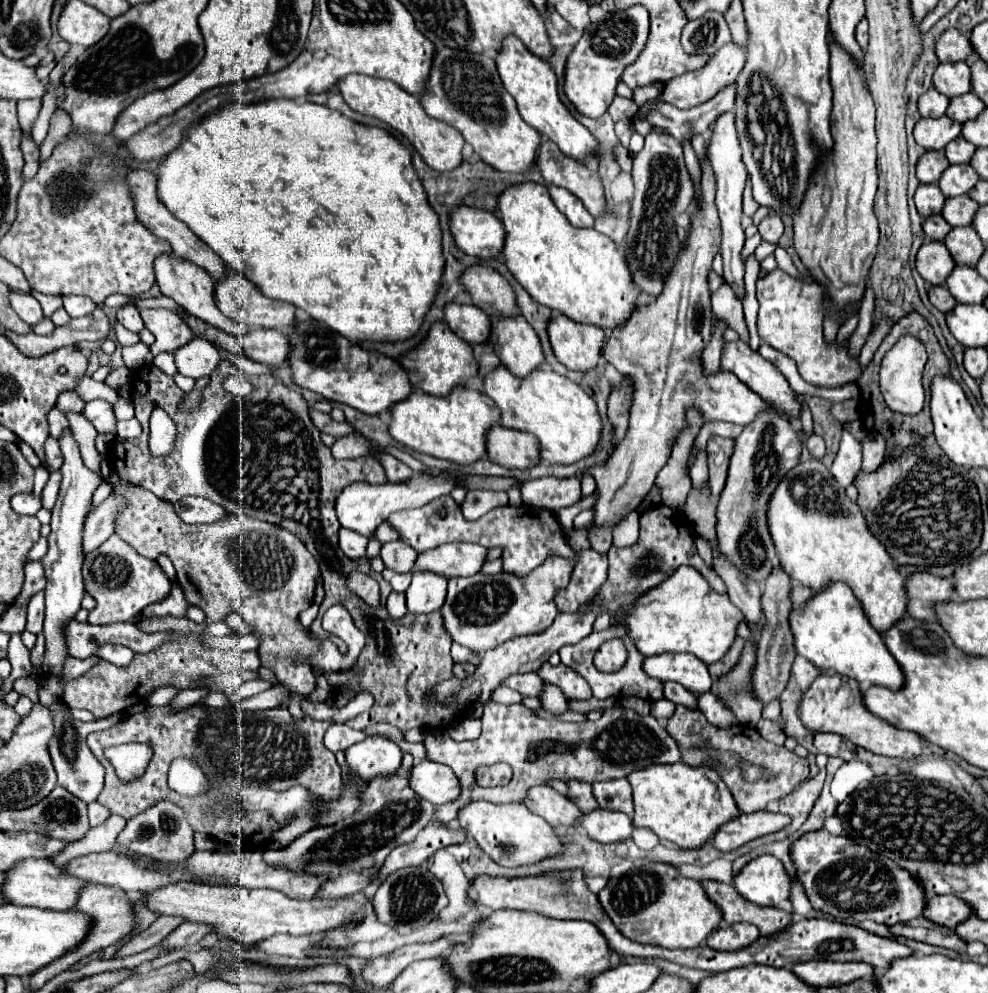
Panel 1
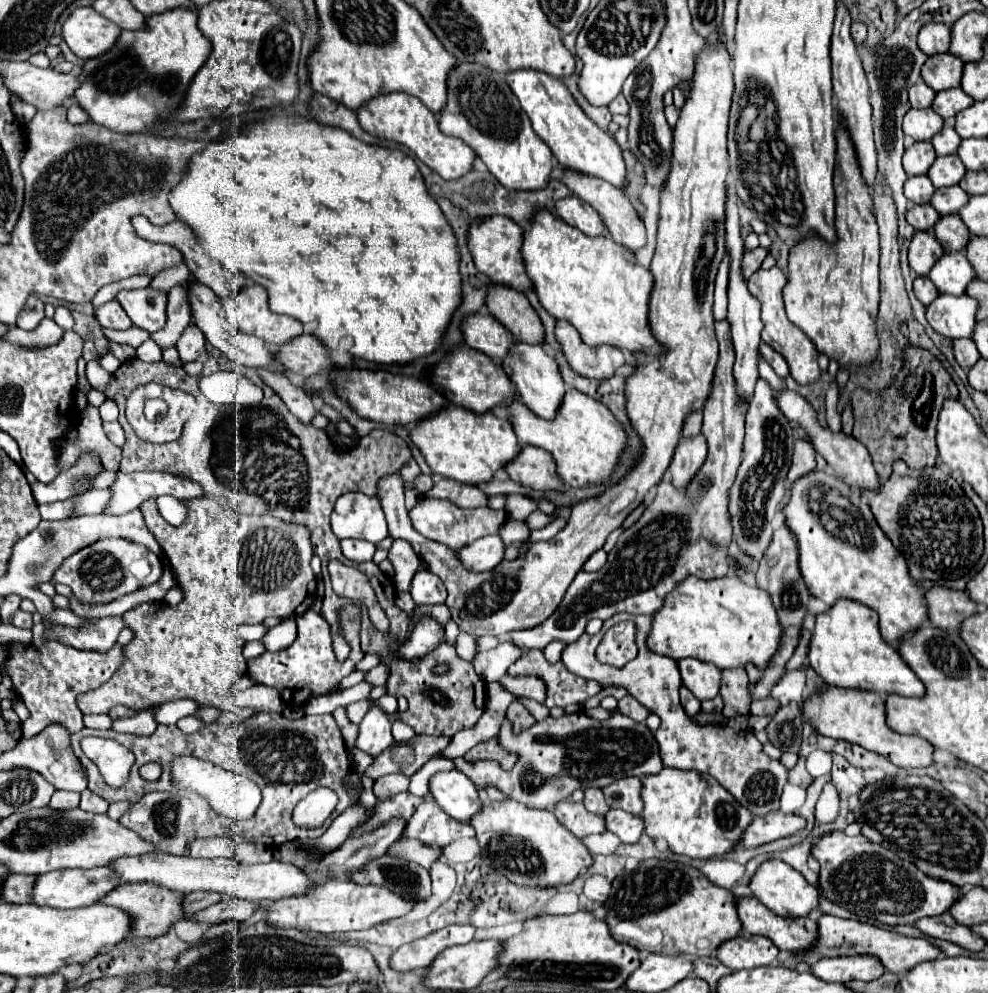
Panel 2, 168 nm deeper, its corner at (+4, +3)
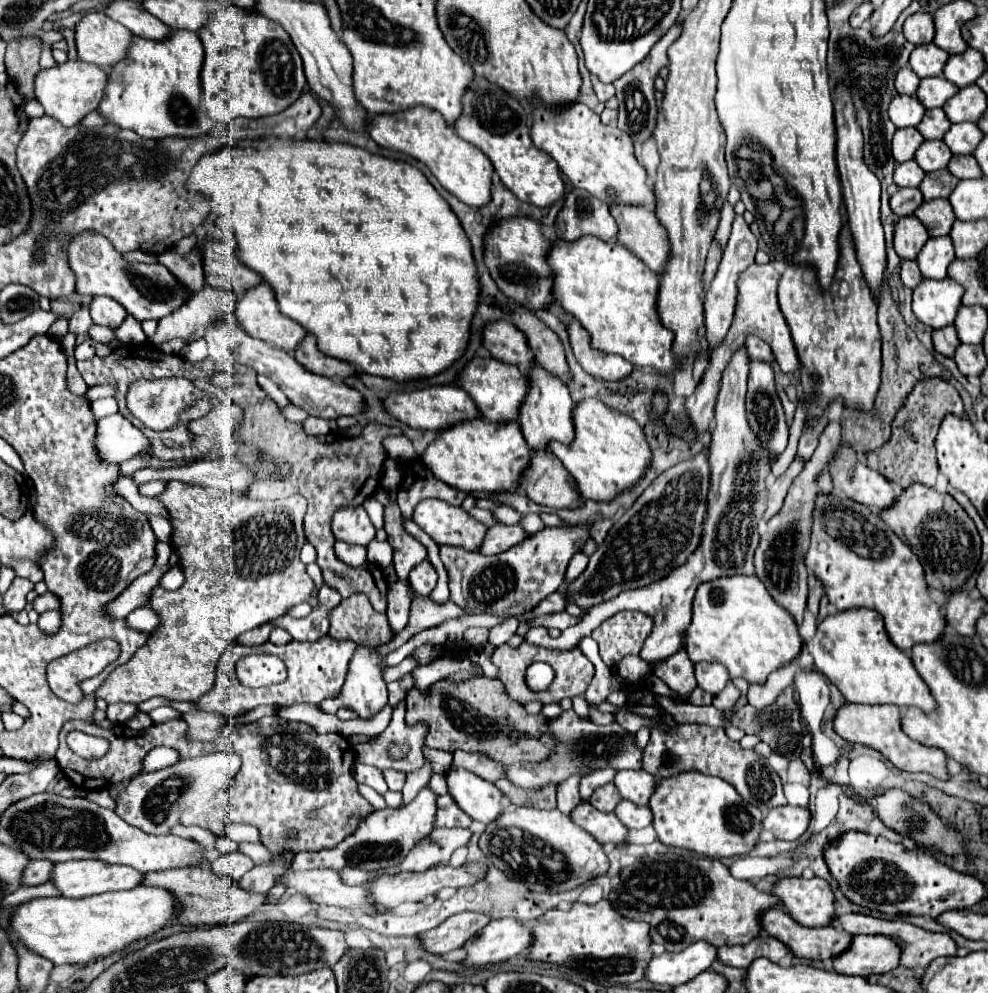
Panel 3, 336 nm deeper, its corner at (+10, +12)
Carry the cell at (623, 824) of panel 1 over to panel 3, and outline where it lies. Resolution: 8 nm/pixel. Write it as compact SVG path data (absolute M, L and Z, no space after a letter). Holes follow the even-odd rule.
M626 800L618 802L618 808L614 810L614 814L626 828L646 828L652 822L652 812L648 806L636 806Z

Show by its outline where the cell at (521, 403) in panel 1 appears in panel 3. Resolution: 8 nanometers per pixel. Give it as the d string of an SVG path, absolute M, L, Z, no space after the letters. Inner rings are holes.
M580 400L574 406L574 440L570 444L558 444L558 442L550 442L550 452L554 456L560 458L560 462L568 468L568 472L572 474L572 478L578 484L578 490L590 490L590 498L592 500L610 500L614 498L618 492L632 488L640 476L644 474L646 466L650 464L650 448L648 442L644 438L642 428L626 414L608 410L600 400Z

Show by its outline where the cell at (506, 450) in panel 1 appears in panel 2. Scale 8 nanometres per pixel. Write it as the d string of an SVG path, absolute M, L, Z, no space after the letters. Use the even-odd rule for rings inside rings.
M524 447L520 457L516 457L516 461L510 461L504 469L512 481L534 491L566 491L562 479L556 473L554 457L540 447Z

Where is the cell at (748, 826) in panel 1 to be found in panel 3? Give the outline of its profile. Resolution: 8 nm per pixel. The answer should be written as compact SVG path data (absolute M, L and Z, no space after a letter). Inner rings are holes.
M778 806L772 808L764 820L762 828L770 830L780 840L798 840L810 822L810 810L798 806Z

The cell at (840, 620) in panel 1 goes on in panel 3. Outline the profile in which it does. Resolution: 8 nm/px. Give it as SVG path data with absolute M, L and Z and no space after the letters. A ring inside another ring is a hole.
M850 608L832 616L826 616L810 642L808 652L814 658L814 666L842 692L848 702L856 704L896 704L898 708L918 706L924 712L932 712L936 702L926 682L916 672L910 656L896 648L884 630L884 620L876 610Z

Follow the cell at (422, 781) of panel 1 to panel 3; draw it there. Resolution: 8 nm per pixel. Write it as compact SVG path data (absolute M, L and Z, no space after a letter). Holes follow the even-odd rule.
M452 768L452 770L446 770L446 784L452 800L472 820L488 824L496 820L496 816L500 814L502 792L492 782L482 780L480 776L474 776L474 772L470 770Z

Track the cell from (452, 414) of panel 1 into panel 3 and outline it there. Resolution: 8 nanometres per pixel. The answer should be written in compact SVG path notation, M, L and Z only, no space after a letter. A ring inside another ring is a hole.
M484 418L466 420L466 424L454 424L446 432L436 432L434 440L420 454L422 464L442 482L464 492L504 492L512 484L518 484L528 462L530 448L516 422L506 424L508 430L500 430L502 424L488 422Z

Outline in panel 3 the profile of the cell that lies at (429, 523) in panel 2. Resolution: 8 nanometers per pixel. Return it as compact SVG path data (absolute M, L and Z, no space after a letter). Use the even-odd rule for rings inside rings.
M422 500L414 510L414 522L436 542L478 550L484 540L486 526L472 518L462 506L452 506L442 500Z

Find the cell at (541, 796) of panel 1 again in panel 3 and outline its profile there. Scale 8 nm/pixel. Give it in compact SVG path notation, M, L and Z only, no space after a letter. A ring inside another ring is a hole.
M580 802L572 808L568 814L574 824L578 824L582 830L592 834L598 842L612 842L612 844L624 844L626 842L626 826L616 818L614 812L598 812L588 802Z

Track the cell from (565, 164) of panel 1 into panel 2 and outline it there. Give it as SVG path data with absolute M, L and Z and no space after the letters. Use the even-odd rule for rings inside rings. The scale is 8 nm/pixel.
M564 173L562 181L568 185L568 189L574 195L578 195L582 201L590 203L602 215L602 221L608 227L608 231L616 243L620 243L632 251L638 251L646 245L646 227L644 227L642 219L638 217L636 209L632 207L632 203L628 201L628 197L624 193L620 193L620 189L616 189L596 177L576 177L576 173Z

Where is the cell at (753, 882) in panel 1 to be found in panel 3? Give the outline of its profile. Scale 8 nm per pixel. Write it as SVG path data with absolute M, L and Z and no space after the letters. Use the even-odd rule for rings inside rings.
M786 876L780 878L772 886L772 896L778 896L782 902L782 908L800 924L804 926L826 926L834 918L834 894L826 880L822 878L804 878L804 876Z

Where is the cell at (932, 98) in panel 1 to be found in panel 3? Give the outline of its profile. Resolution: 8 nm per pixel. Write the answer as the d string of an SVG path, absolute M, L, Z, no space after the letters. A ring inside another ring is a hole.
M910 66L902 68L896 76L896 90L898 94L906 94L906 96L916 96L916 90L918 90L918 84L920 84L920 78L912 72Z

